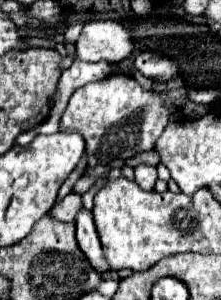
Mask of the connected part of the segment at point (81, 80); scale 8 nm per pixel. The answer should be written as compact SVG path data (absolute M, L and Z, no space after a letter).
M76 59L60 77L58 91L54 95L54 107L50 111L50 119L46 119L46 123L38 125L34 131L36 133L54 133L54 131L58 131L60 117L62 117L72 93L76 89L84 87L86 83L106 79L106 75L110 75L110 73L112 73L110 63L86 63L86 61Z

